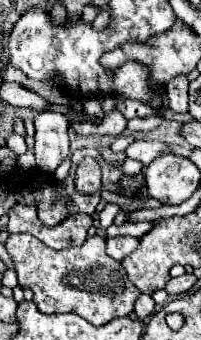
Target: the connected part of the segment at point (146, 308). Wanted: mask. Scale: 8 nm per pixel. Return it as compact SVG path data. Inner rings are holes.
M140 295L138 297L138 301L136 301L136 315L138 315L138 319L146 319L146 317L150 317L152 313L154 313L154 301L152 301L152 297L150 295Z

